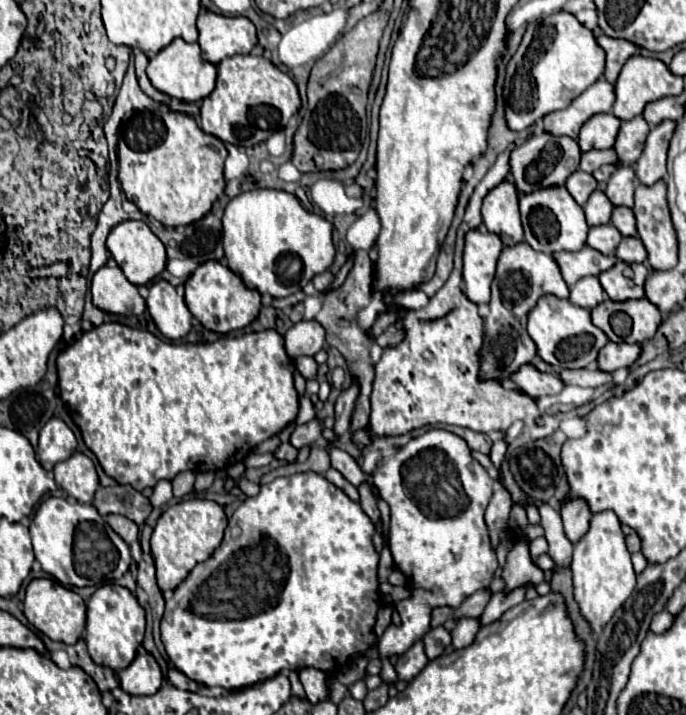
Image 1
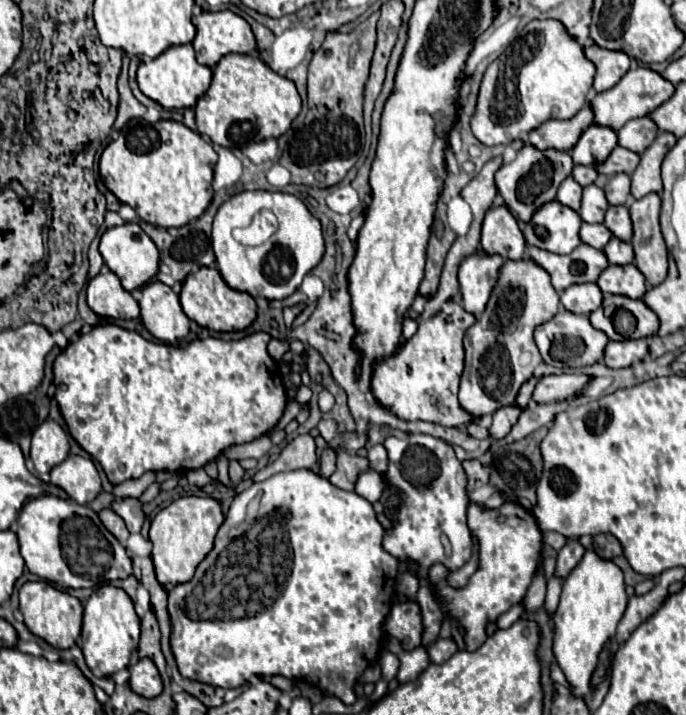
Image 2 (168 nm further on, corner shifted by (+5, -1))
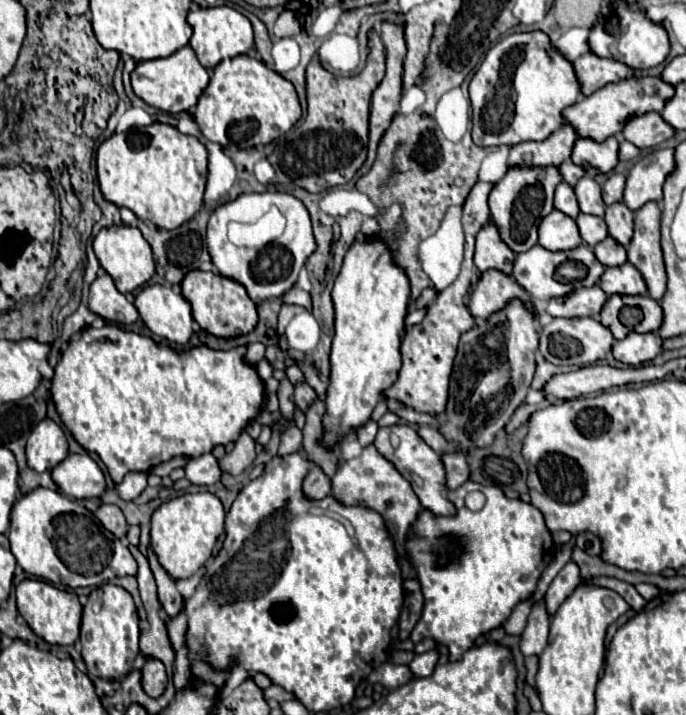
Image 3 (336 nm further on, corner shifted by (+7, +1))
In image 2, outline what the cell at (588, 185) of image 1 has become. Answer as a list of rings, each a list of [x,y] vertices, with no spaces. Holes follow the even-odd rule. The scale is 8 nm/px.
[[[567,177],[567,179],[561,183],[559,191],[557,191],[557,201],[561,201],[563,205],[579,211],[581,191],[583,191],[583,187],[581,187],[573,177]]]

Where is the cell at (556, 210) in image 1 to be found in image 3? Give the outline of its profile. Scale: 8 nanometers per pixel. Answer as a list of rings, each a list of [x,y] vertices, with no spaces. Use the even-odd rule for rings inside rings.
[[[553,211],[539,225],[539,245],[549,251],[569,251],[583,243],[579,229],[571,217]]]

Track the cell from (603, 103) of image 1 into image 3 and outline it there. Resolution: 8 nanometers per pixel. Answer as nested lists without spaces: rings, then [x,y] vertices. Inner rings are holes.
[[[563,125],[545,141],[527,141],[511,147],[507,167],[523,165],[523,167],[559,167],[565,159],[571,157],[571,149],[575,145],[575,129],[571,125]]]

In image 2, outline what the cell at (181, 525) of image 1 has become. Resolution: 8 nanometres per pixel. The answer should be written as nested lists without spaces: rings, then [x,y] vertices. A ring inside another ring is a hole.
[[[181,497],[159,511],[151,521],[149,539],[153,543],[151,559],[161,585],[179,585],[193,577],[201,559],[213,549],[217,529],[223,523],[223,513],[213,497]]]

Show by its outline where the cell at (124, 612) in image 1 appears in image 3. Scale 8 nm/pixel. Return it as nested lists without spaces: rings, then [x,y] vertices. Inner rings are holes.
[[[105,583],[91,591],[81,621],[80,641],[83,643],[83,661],[87,671],[101,679],[121,679],[129,673],[131,663],[139,655],[139,615],[133,597],[117,585]]]

